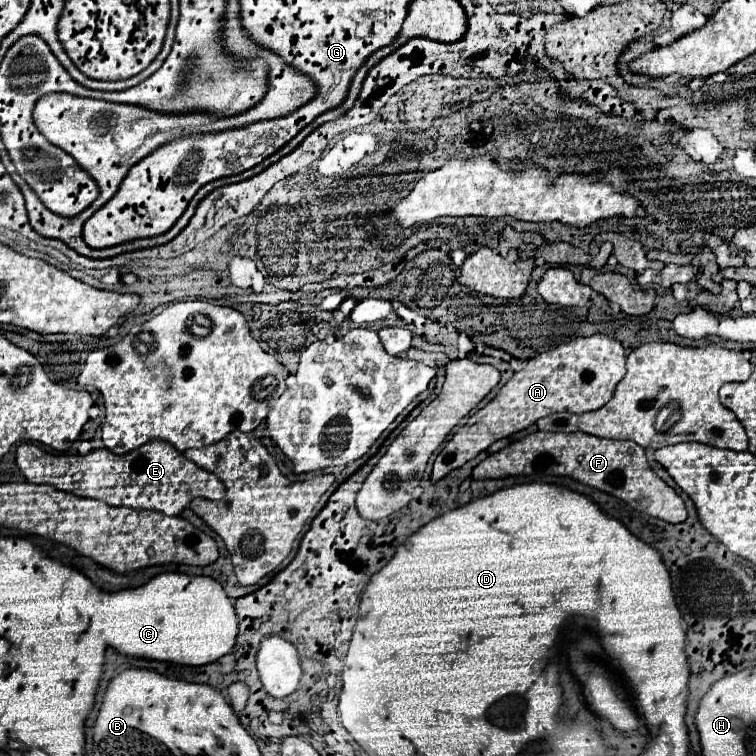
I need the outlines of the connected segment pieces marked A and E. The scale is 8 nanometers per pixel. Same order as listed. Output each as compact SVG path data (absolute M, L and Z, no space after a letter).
M593 334L593 336L581 336L581 338L573 338L565 344L559 344L557 348L551 348L547 352L537 354L535 358L531 358L525 368L521 372L515 372L497 392L497 396L483 406L481 410L477 410L473 416L469 416L469 422L463 424L453 438L443 446L443 450L437 454L435 464L433 464L433 474L431 480L437 482L439 478L447 476L451 470L461 468L467 460L475 458L481 450L487 450L493 442L511 436L519 430L525 430L527 426L535 424L539 418L545 418L547 414L555 414L555 412L573 412L573 414L583 414L583 412L591 412L601 408L603 404L607 404L607 400L613 396L615 386L619 384L619 380L625 376L625 348L621 346L621 342L609 338L607 334Z
M151 440L141 448L131 450L123 456L111 450L93 450L85 456L81 454L51 454L43 452L31 442L17 446L17 466L25 474L27 482L49 484L57 490L65 490L83 498L103 500L109 506L129 506L157 510L167 516L179 516L185 506L195 498L219 500L225 496L225 486L215 474L195 466L169 442Z

